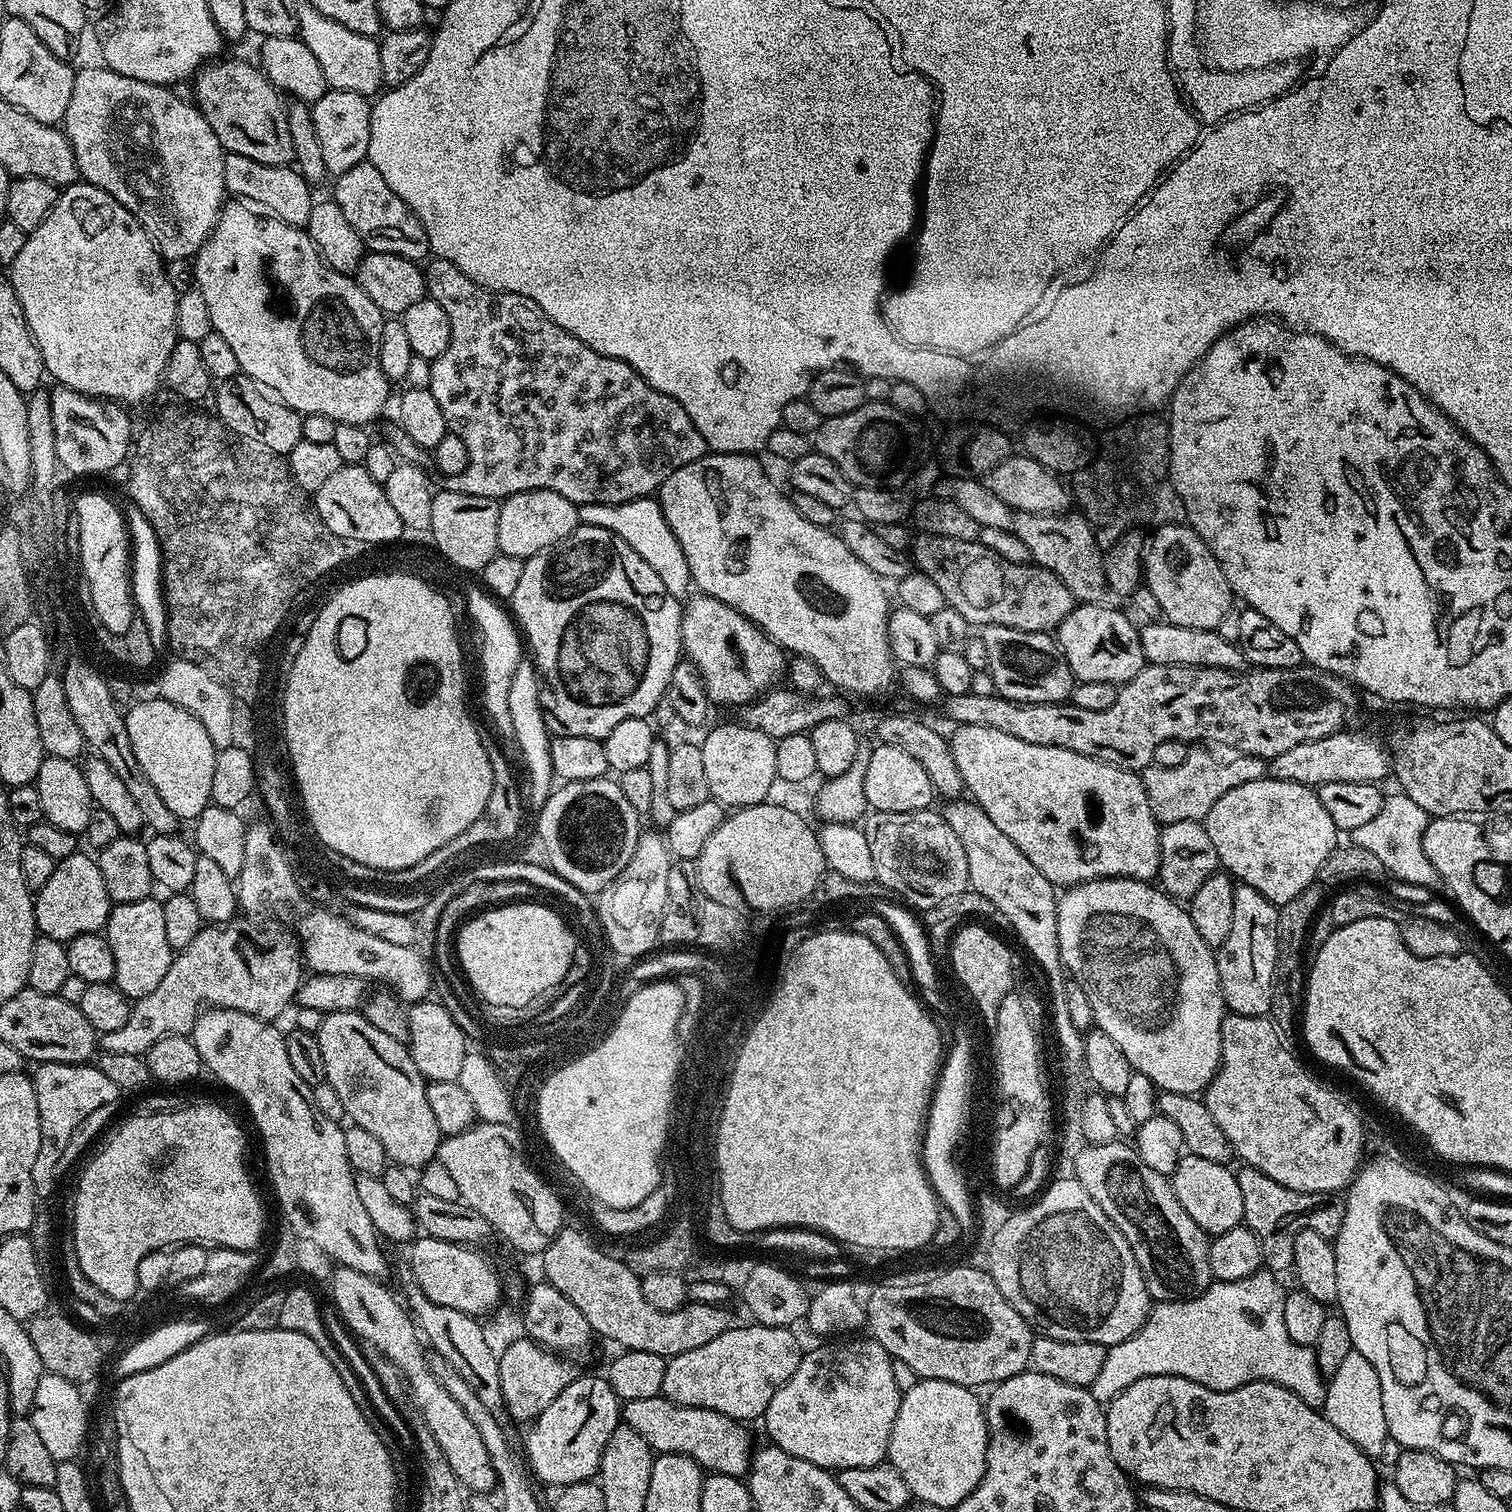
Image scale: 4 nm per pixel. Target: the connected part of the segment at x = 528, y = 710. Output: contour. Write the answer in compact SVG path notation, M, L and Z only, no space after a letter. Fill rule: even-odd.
M521 658L518 670L514 670L514 678L510 681L510 722L514 722L514 738L528 768L526 800L529 805L533 804L533 809L538 810L554 791L554 777L550 766L552 736L548 732L546 713L540 706L540 674L536 671L536 665L528 658Z

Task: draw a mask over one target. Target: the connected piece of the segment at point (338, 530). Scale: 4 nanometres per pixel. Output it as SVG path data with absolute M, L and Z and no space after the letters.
M346 464L334 470L334 475L315 492L314 507L324 525L343 540L354 538L366 546L395 545L401 539L399 536L405 535L406 532L402 518L398 518L398 513L391 508L386 499L384 485L376 482L359 464Z

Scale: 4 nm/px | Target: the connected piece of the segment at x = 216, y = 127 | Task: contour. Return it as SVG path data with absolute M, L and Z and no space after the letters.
M217 58L205 64L194 77L194 103L206 118L206 122L210 122L210 130L214 130L225 153L242 154L245 158L254 158L254 162L266 162L270 166L291 165L294 161L294 142L290 142L288 114L285 101L280 101L281 93L255 63L252 65L244 60L224 59Z

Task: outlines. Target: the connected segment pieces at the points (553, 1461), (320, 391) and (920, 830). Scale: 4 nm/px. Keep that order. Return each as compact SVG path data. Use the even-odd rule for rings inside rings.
M577 1375L566 1386L566 1390L562 1390L562 1394L558 1394L558 1398L554 1398L554 1402L550 1402L550 1406L546 1406L546 1410L542 1410L531 1421L529 1428L532 1429L522 1449L531 1475L535 1479L537 1476L544 1484L559 1486L591 1481L599 1473L610 1434L614 1434L621 1424L622 1402L614 1394L607 1379L603 1375Z
M244 202L225 203L220 210L220 217L216 220L214 230L208 235L206 242L198 249L194 257L194 284L199 288L202 298L206 298L212 331L222 334L222 338L226 338L226 342L234 349L243 375L257 380L263 388L267 388L269 392L291 406L295 412L304 416L326 414L326 418L334 418L337 424L363 424L365 426L371 425L371 420L379 418L380 411L383 410L384 403L388 400L388 388L390 388L390 382L386 374L382 374L382 366L378 362L378 346L382 338L385 313L381 312L378 306L374 306L370 298L366 298L366 294L351 275L334 270L320 257L320 252L304 228L296 228L292 224L277 220L271 214L258 214L255 207Z
M932 808L910 810L909 812L873 812L863 817L862 827L866 834L866 842L870 842L870 855L874 858L876 880L884 883L892 892L897 892L905 905L916 910L933 908L938 902L946 902L946 898L954 898L958 894L969 891L968 859L966 850L962 850L962 842L958 842L958 834L950 830L946 818Z

